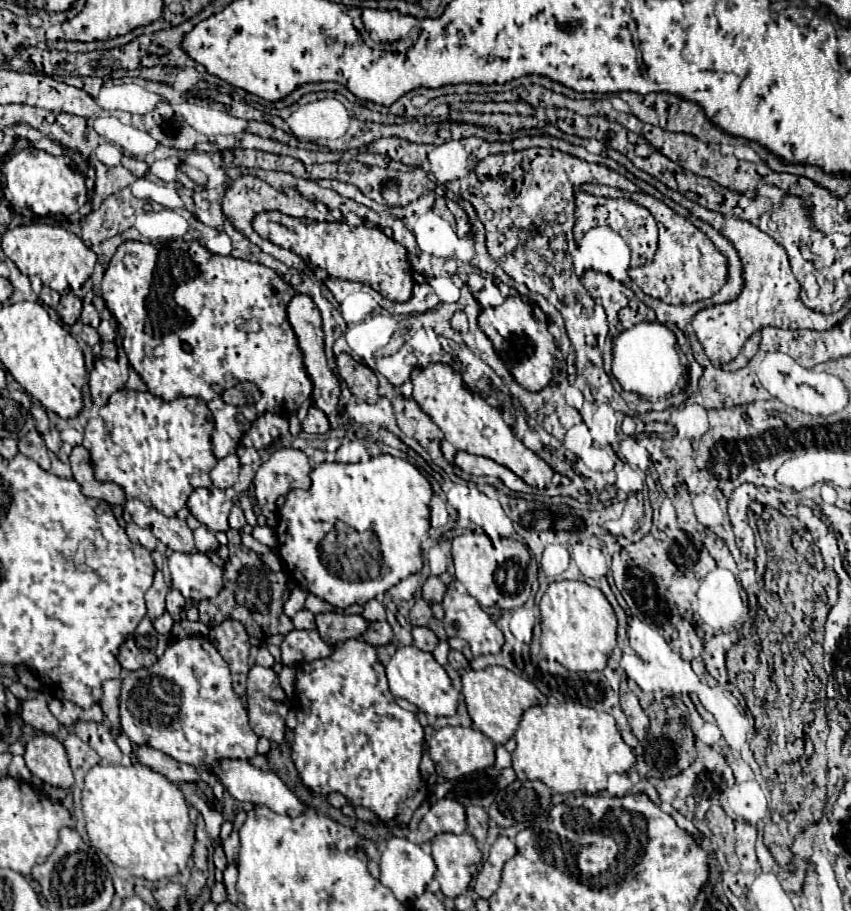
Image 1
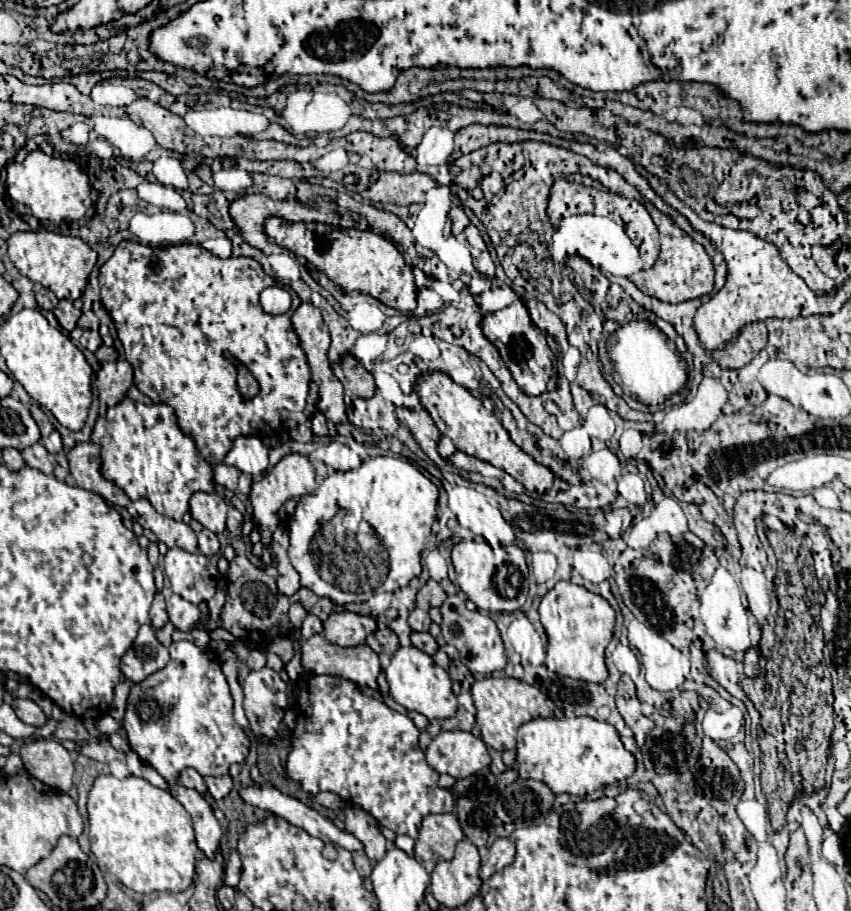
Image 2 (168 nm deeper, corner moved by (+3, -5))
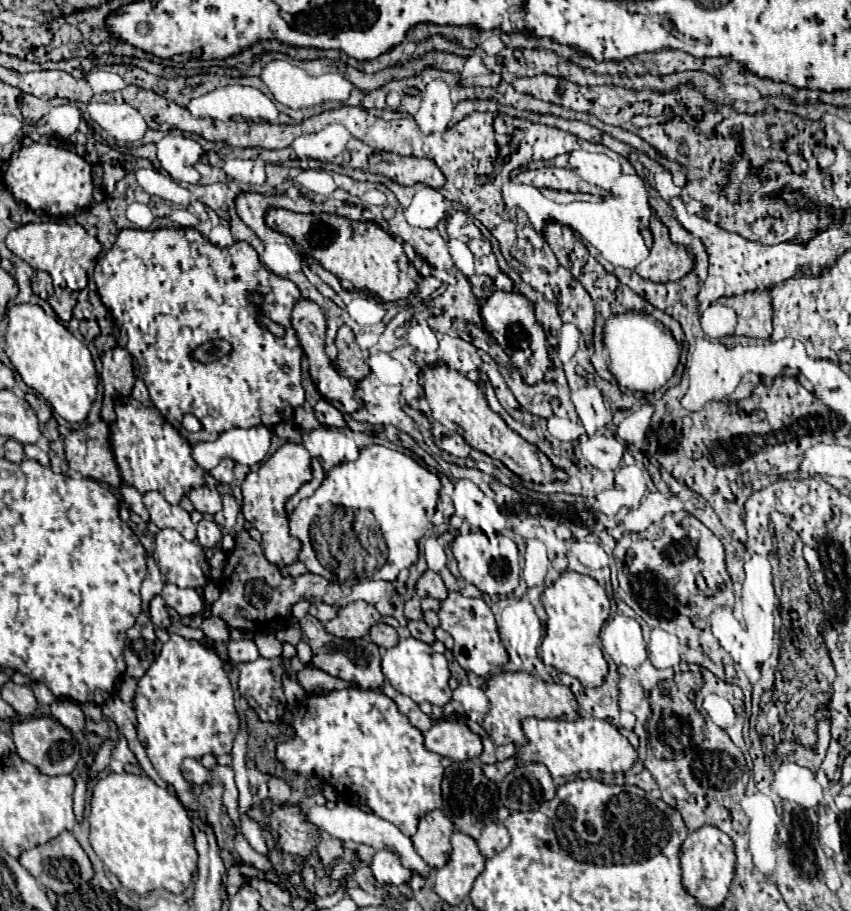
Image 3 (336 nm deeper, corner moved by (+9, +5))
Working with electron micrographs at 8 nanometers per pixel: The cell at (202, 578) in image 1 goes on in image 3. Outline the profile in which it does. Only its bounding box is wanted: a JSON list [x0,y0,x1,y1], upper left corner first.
[154,529,210,589]

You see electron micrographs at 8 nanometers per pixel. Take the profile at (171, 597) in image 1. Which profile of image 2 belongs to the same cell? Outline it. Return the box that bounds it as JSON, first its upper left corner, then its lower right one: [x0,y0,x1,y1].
[168,595,202,631]

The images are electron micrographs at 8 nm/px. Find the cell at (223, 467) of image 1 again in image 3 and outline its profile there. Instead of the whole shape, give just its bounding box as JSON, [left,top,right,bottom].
[210,459,234,483]

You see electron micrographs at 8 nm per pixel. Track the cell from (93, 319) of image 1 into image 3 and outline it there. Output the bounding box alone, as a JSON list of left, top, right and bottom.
[73,301,92,320]

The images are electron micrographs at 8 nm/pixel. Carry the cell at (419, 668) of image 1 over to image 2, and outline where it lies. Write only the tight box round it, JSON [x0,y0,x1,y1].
[384,647,458,719]

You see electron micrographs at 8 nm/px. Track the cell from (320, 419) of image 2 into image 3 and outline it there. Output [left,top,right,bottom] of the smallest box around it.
[314,399,344,427]

